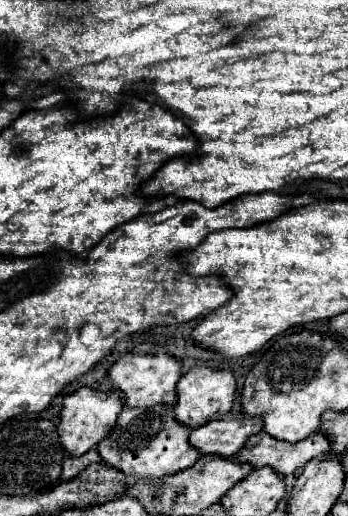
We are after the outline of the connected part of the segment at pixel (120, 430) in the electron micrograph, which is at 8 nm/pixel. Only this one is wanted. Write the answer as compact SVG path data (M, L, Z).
M154 405L154 407L126 407L118 417L116 427L110 431L110 443L102 439L98 443L98 453L104 463L120 469L122 473L136 479L160 479L170 473L178 473L194 465L200 455L190 447L190 431L182 423L174 423L174 405Z

